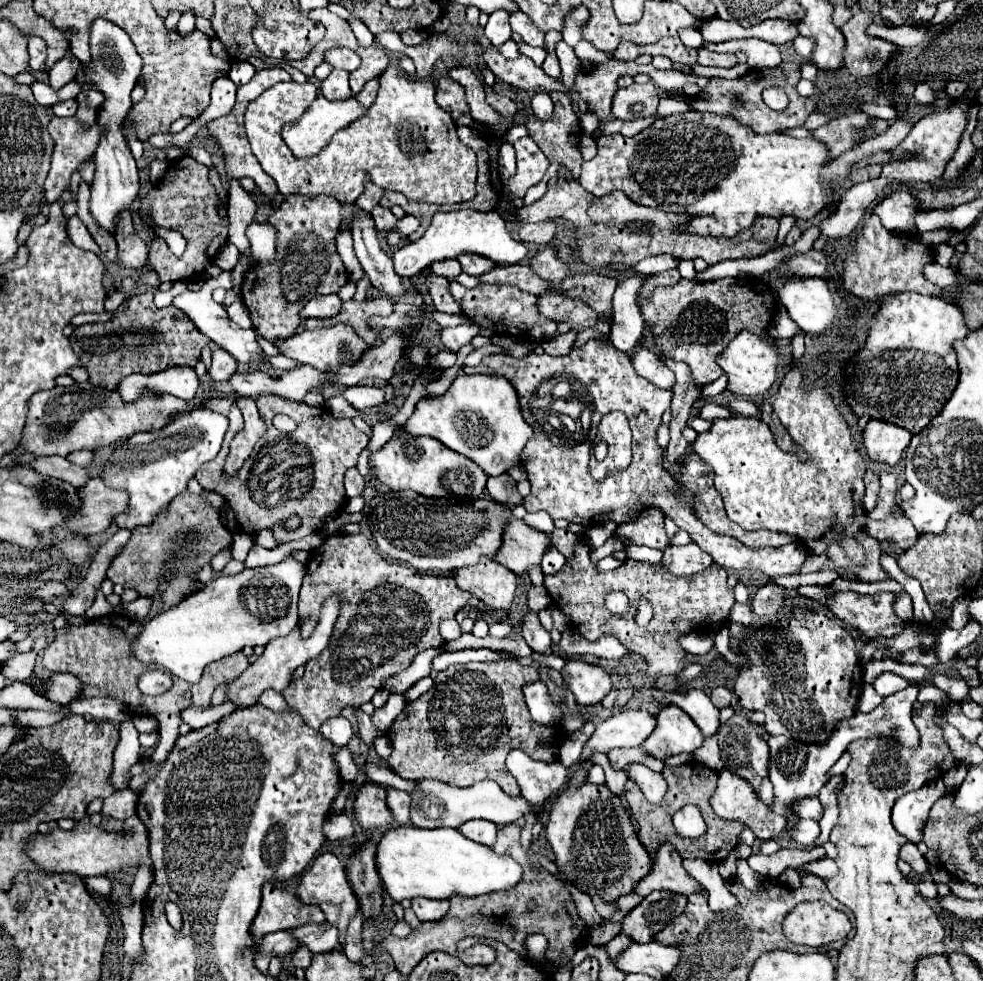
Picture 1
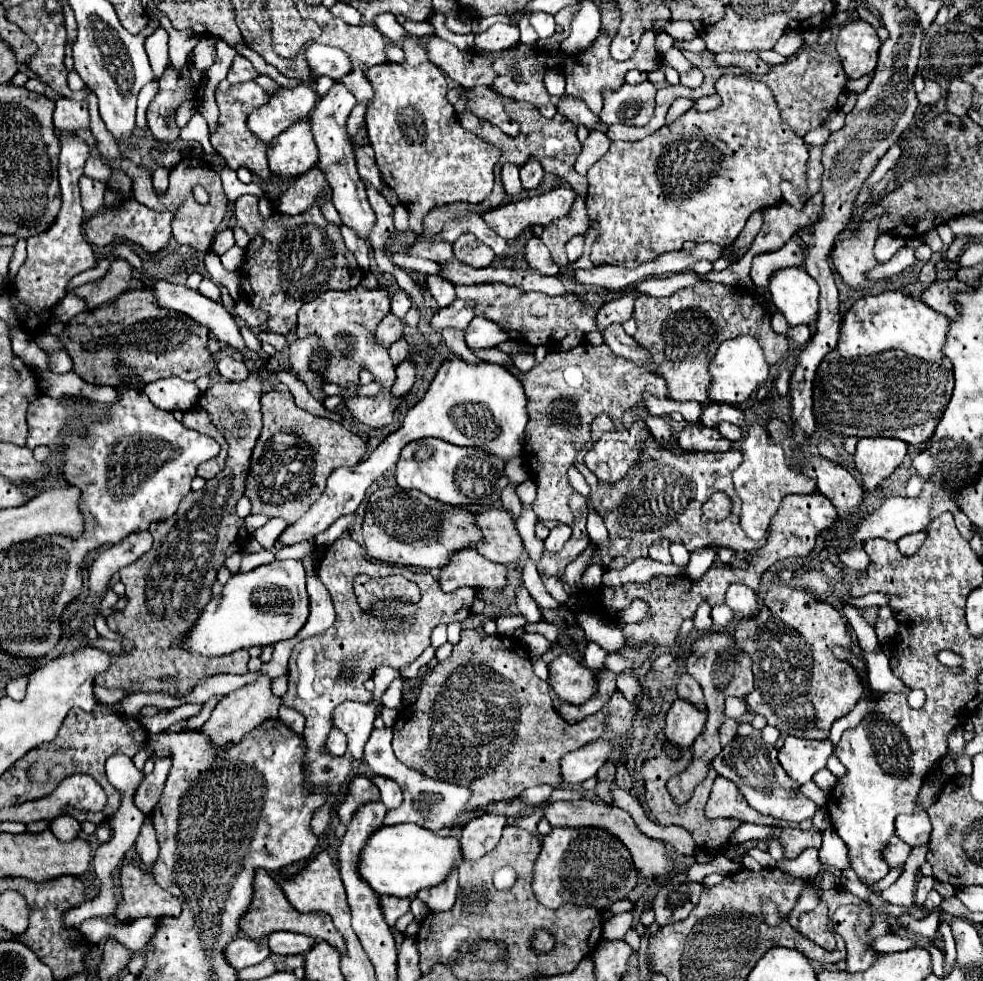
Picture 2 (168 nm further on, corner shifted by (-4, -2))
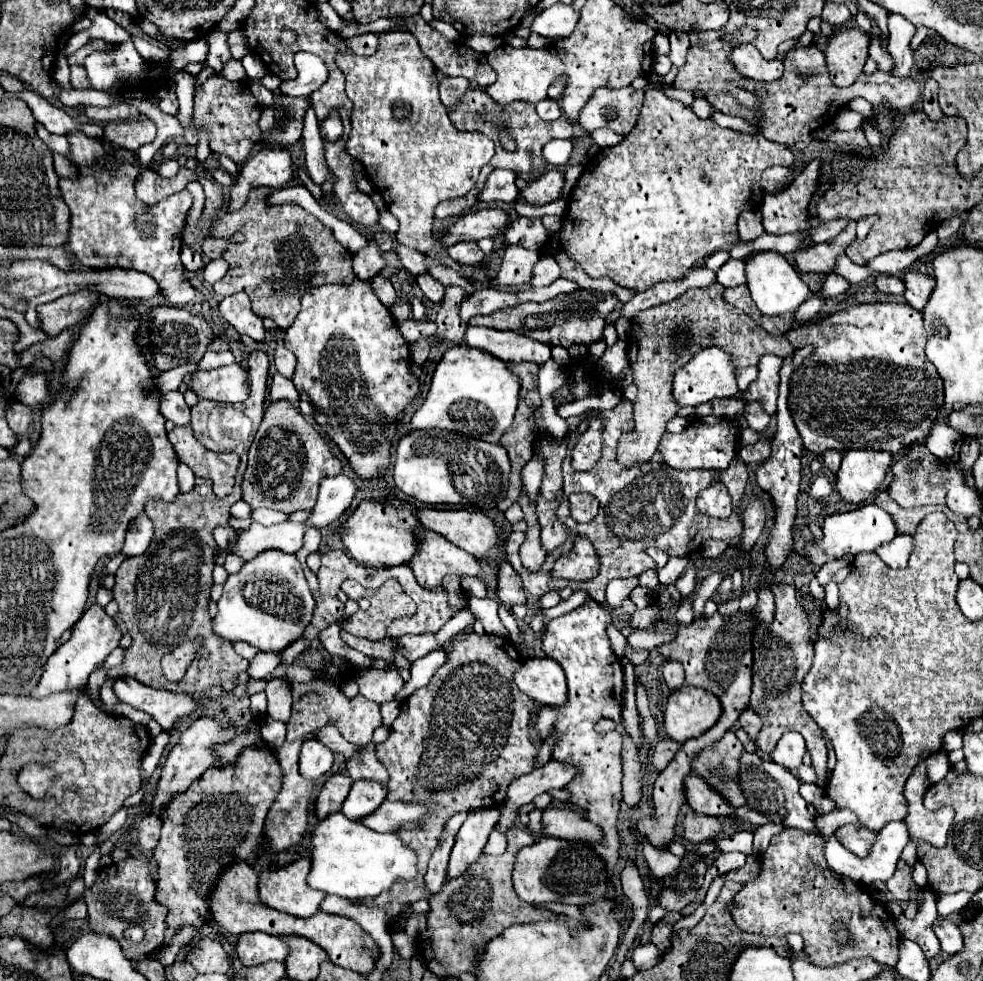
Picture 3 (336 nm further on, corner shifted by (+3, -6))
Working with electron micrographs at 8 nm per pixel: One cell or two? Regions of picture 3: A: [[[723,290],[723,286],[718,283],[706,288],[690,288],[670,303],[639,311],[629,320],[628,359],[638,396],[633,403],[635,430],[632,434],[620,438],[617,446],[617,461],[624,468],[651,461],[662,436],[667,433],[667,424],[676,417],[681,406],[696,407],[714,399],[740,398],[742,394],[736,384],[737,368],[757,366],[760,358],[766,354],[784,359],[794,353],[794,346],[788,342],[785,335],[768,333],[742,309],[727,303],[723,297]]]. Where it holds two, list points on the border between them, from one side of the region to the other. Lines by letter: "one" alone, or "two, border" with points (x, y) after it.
A: two, border (737, 367), (720, 346), (702, 348), (672, 377), (672, 395), (680, 406)

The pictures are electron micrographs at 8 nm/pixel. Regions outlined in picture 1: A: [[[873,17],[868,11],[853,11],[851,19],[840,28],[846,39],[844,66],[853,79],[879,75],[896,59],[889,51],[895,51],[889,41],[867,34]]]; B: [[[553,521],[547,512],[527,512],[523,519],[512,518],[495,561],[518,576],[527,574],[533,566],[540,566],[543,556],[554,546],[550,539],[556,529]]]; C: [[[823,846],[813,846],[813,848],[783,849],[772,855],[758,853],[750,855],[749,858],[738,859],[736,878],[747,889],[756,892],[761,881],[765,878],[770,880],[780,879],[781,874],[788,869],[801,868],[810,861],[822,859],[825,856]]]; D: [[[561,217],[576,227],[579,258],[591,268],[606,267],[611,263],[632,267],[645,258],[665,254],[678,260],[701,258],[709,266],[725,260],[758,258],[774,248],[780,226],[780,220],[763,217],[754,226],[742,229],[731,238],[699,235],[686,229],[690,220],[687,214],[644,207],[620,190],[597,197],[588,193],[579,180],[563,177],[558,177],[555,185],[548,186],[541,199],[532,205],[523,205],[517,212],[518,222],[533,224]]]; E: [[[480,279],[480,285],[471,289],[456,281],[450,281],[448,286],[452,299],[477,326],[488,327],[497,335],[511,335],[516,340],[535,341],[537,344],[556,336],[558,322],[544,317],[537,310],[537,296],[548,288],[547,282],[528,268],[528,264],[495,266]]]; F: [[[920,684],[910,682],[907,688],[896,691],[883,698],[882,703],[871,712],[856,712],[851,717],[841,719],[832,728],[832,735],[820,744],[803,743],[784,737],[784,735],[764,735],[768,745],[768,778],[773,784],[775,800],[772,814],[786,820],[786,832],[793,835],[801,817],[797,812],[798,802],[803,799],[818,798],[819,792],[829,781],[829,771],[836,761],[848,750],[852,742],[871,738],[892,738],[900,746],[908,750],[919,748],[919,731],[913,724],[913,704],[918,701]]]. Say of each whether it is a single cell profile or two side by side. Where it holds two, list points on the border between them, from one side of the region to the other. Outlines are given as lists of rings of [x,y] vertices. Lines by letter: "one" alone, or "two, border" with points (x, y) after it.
A: one
B: two, border (521, 519), (538, 530), (543, 530), (549, 536)
C: two, border (747, 859), (747, 864), (765, 877)
D: one
E: two, border (481, 282), (510, 283), (536, 296)
F: one

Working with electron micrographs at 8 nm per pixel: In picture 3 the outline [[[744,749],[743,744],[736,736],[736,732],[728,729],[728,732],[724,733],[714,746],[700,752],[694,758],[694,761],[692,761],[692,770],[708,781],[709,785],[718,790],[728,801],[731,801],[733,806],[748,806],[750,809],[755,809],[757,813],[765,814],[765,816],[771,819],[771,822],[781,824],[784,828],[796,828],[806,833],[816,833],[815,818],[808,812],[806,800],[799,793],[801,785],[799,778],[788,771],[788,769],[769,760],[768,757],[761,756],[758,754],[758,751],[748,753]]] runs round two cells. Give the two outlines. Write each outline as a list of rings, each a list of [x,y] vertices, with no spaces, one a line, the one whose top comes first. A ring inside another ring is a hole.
[[[728,729],[714,746],[700,752],[692,761],[693,772],[708,781],[736,807],[747,806],[738,779],[739,760],[744,749],[736,732]]]
[[[743,750],[739,760],[738,779],[739,788],[750,809],[755,809],[757,813],[765,814],[765,816],[771,819],[771,822],[781,824],[784,828],[796,828],[806,833],[816,833],[815,818],[808,812],[806,800],[801,797],[799,793],[801,782],[799,778],[788,771],[788,769],[774,763],[774,761],[769,760],[768,757],[764,755],[761,756],[758,754],[758,751],[748,753],[748,751]]]

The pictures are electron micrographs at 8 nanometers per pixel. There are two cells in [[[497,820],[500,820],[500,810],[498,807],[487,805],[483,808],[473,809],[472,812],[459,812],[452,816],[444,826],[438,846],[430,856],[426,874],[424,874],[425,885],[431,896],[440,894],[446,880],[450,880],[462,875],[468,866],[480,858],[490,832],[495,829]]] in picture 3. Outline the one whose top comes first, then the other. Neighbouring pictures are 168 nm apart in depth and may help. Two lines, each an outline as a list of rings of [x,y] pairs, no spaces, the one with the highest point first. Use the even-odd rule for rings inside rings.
[[[487,805],[468,812],[468,817],[458,830],[454,847],[452,847],[447,880],[459,877],[468,869],[468,866],[480,858],[497,820],[500,820],[498,807]]]
[[[459,812],[448,820],[440,836],[440,840],[438,840],[438,846],[430,856],[423,879],[431,896],[440,894],[440,890],[443,889],[443,885],[446,883],[452,847],[454,847],[458,830],[460,830],[467,817],[468,812]]]

